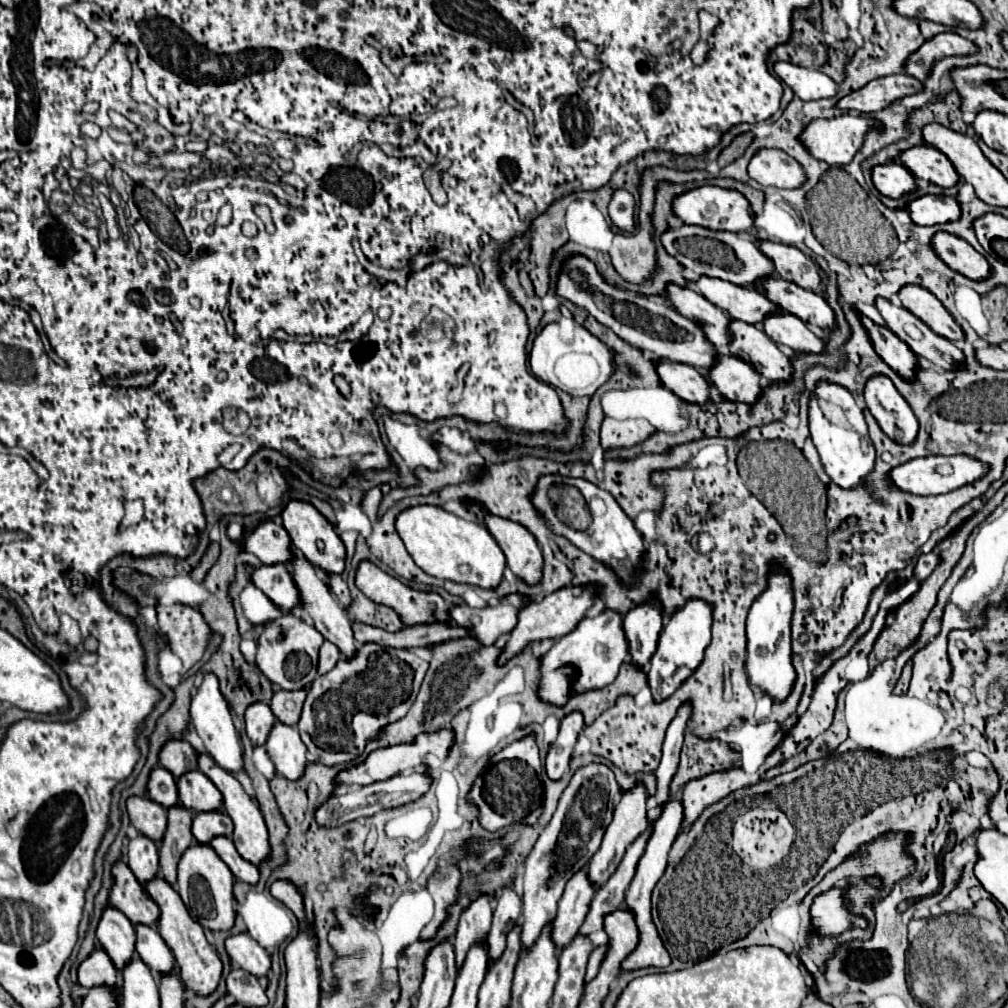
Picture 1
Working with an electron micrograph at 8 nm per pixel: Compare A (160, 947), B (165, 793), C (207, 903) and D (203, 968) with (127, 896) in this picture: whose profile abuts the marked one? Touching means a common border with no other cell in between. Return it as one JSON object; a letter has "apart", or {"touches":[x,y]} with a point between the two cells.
{"A":{"touches":[144,925]},"B":"apart","C":"apart","D":{"touches":[153,902]}}

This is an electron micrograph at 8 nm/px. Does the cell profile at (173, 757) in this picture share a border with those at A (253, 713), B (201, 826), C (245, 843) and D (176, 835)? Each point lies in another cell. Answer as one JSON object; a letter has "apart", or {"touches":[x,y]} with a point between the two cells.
{"A":"apart","B":"apart","C":{"touches":[196,758]},"D":"apart"}

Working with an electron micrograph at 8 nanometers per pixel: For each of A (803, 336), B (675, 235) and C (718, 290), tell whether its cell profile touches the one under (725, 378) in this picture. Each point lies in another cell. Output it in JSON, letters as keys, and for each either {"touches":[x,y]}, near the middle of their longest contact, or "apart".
{"A":"apart","B":"apart","C":"apart"}

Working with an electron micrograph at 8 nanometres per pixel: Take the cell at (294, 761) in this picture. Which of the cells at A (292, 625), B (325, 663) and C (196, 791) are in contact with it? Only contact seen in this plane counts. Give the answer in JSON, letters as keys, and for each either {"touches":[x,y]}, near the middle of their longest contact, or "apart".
{"A":"apart","B":"apart","C":"apart"}

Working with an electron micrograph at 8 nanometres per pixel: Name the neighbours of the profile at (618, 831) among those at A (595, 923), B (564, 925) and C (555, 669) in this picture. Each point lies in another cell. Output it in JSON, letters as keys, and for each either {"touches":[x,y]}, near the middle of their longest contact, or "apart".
{"A":{"touches":[623,856]},"B":{"touches":[588,877]},"C":"apart"}

